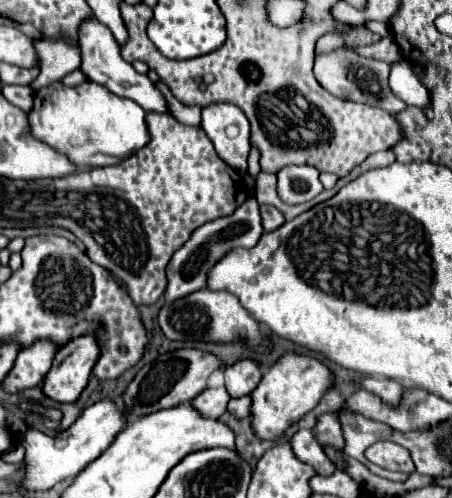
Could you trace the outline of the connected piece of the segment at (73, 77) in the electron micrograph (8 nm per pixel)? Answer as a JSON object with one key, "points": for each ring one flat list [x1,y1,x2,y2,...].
{"points":[[78,68,78,70,70,72,70,74,66,74,66,76,62,78,62,82,64,82,66,86,78,86,78,84,88,82,88,78,86,78,86,74,84,74,84,72]]}

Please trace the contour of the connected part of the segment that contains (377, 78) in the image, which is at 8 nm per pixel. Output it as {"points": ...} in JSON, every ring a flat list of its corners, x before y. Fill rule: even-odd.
{"points":[[338,48,330,54,322,54,314,62,316,80,320,80,320,84,324,84,324,88,328,88,330,94,334,94,342,100,362,102,362,104,368,104,368,106,382,108,390,114,396,114,396,112,404,110,406,104,390,90,388,70,390,70,388,64,378,62,378,60,364,60,364,58,356,56,354,52,348,52,346,48]]}

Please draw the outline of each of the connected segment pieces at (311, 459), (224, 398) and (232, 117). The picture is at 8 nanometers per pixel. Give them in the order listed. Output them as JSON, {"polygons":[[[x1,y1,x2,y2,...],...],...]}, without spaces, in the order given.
{"polygons":[[[298,430,292,438,290,438,290,446,294,456,304,462,304,464,312,464,314,472,320,476,332,476,336,466,328,460,328,456,324,454,324,450,320,448,320,444,316,442,312,430]],[[220,386,220,388,206,388,202,394,198,394,192,400,192,406,200,412,202,418,216,420,216,416,220,418,226,412,228,400,230,400,230,396,228,396,224,386]],[[212,104,202,108,202,130,212,140,218,156,237,170,249,187,255,180,248,173,248,155,250,152,250,124,240,108,234,104]]]}

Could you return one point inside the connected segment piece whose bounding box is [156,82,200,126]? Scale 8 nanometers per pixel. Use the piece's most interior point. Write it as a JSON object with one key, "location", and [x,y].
{"location":[190,115]}

